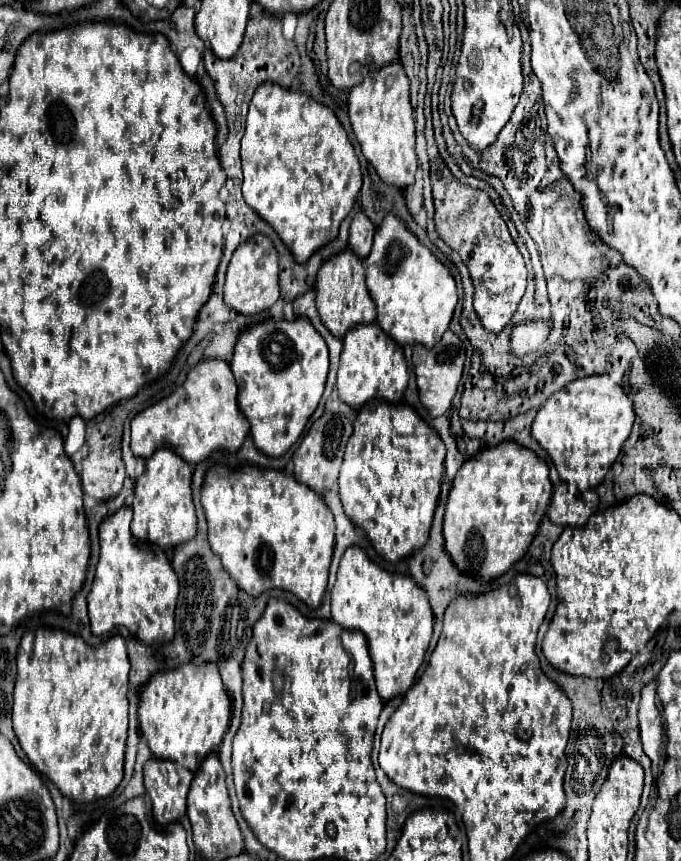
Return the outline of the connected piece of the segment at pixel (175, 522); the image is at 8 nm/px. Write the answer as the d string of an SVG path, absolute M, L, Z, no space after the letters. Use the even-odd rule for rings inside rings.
M159 449L145 461L145 473L135 483L133 499L133 523L131 533L135 539L155 543L159 547L175 547L195 537L197 519L191 497L191 475L189 463L183 463L171 449Z

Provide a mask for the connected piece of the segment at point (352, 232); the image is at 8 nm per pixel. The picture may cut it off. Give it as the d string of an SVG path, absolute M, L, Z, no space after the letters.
M359 211L353 221L351 221L351 229L349 229L349 247L361 257L365 259L371 251L373 245L373 235L375 235L375 225L369 221L369 217Z

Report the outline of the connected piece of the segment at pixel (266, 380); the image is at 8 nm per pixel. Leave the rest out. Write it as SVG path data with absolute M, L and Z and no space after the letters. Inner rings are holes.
M309 319L261 321L245 329L235 345L231 371L239 387L239 409L251 423L251 437L265 455L283 455L303 433L317 409L329 371L323 337Z

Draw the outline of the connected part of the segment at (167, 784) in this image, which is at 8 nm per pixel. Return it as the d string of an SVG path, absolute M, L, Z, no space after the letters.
M149 759L145 763L145 789L153 803L153 817L159 825L179 821L187 809L187 791L193 773L177 763Z

